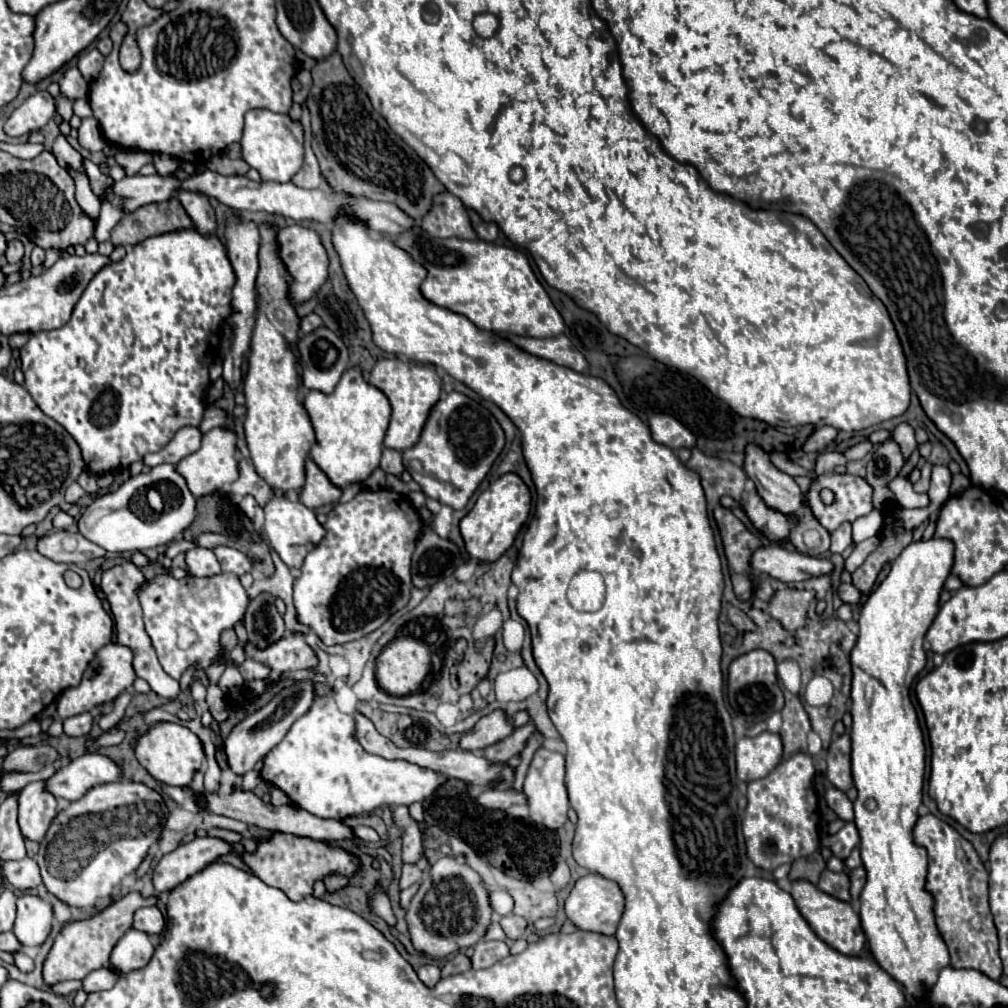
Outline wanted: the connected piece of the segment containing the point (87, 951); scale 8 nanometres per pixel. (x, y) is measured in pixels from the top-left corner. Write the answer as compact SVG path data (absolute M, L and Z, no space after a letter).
M129 892L127 896L123 896L123 898L115 900L113 904L109 904L99 914L95 914L95 916L91 916L87 920L65 924L61 928L61 932L57 934L49 954L45 956L43 982L47 986L53 986L53 984L65 982L65 980L83 980L91 970L107 966L113 946L131 928L133 912L137 908L141 908L141 906L155 906L155 904L157 904L157 896L145 898L139 892Z

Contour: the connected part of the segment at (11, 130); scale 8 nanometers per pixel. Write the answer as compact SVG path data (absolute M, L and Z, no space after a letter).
M43 90L25 100L17 110L13 110L3 130L11 138L21 138L35 130L41 130L53 118L53 114L55 114L55 100L47 90Z

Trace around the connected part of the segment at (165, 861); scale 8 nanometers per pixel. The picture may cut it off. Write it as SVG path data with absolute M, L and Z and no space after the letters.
M195 838L189 844L179 846L177 850L163 856L155 868L153 884L159 894L165 890L177 888L181 882L201 872L205 866L217 862L221 856L229 854L233 846L221 838Z

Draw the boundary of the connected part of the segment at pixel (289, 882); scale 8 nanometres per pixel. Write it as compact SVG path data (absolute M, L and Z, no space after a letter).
M275 834L271 840L259 844L255 854L245 854L243 858L251 866L255 876L259 876L265 884L283 890L291 900L301 900L313 894L315 880L321 880L331 872L351 876L359 866L359 862L341 848L329 848L323 842L311 838L299 838L291 834Z

